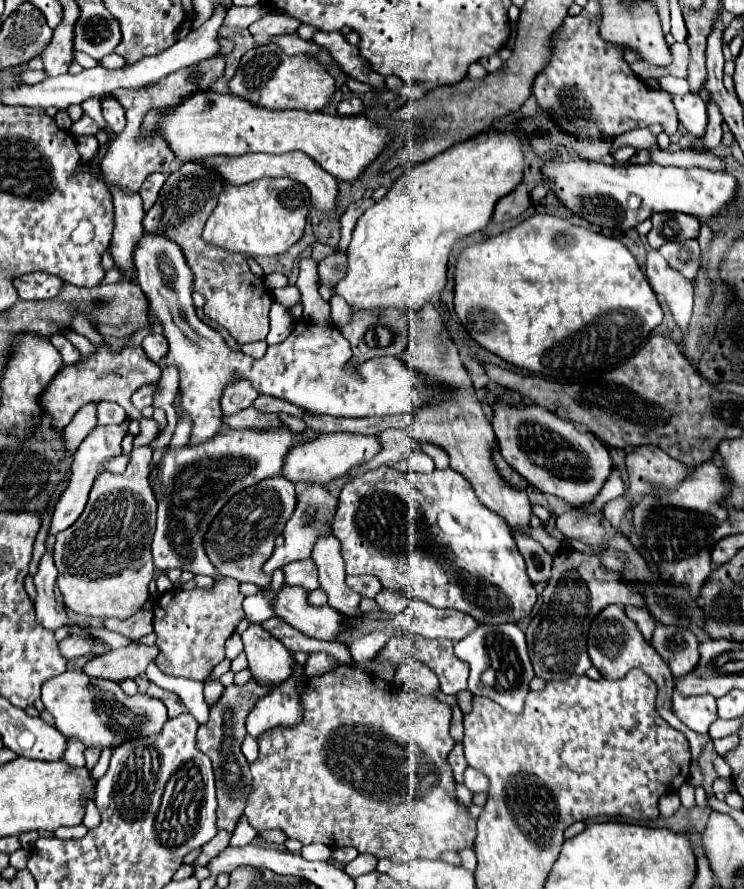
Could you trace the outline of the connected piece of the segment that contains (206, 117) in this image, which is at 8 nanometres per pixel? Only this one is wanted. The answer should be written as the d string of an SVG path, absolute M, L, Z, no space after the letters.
M204 91L196 93L190 99L186 99L182 105L174 109L174 113L166 115L160 111L152 111L144 119L144 131L160 131L164 139L170 143L172 151L180 161L190 161L198 157L210 157L210 155L246 155L246 153L288 153L288 151L300 151L308 157L312 157L324 171L332 173L338 181L354 181L360 177L360 173L382 153L386 143L390 141L392 131L386 127L376 127L372 121L368 121L364 115L360 117L332 117L326 113L308 113L308 111L274 111L264 109L262 105L252 105L250 101L244 101L236 95L218 95L216 91Z

